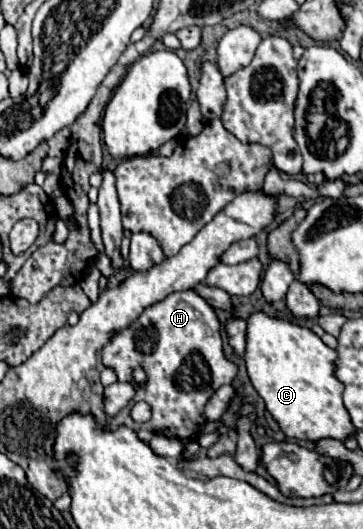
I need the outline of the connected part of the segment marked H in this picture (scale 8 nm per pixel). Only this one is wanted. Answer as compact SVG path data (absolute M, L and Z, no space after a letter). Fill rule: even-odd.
M194 290L170 294L148 306L128 328L114 332L110 342L102 348L102 364L112 368L120 382L130 382L130 370L136 366L142 366L148 374L148 384L142 388L136 386L134 402L116 414L110 428L124 424L136 432L146 428L174 438L196 438L200 434L204 404L216 388L230 384L238 372L236 364L230 364L224 356L216 312ZM140 400L152 410L152 418L144 424L134 422L130 416L132 406Z

